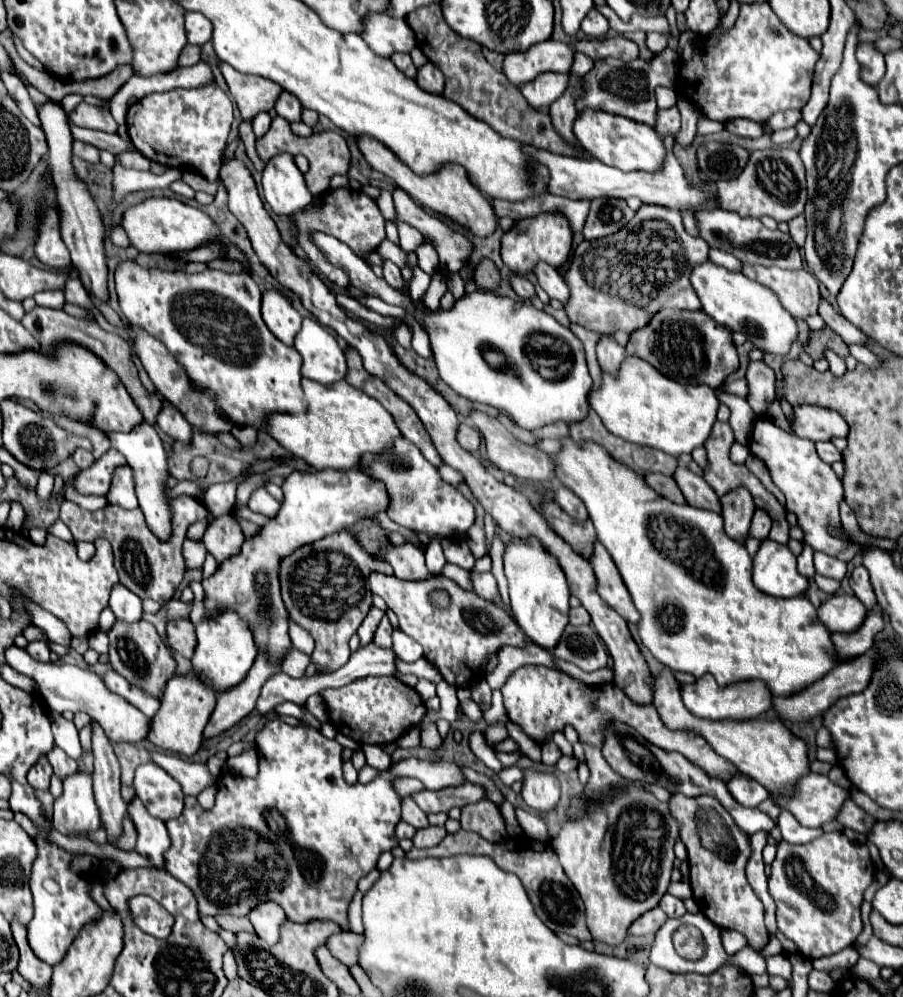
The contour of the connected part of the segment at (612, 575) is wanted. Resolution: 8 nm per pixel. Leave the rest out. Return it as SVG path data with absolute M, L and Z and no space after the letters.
M595 541L593 553L589 557L589 563L597 577L597 591L603 597L603 601L613 607L625 621L637 623L637 609L633 609L633 601L629 601L629 593L625 589L625 583L621 581L621 575L617 573L617 567L613 565L613 559L609 557L607 549Z

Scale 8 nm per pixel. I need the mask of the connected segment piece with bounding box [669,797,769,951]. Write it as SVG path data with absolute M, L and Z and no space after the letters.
M671 797L669 805L681 825L681 841L687 847L691 889L701 913L721 929L733 929L745 935L753 951L761 951L769 943L763 923L763 905L747 885L745 861L749 859L749 835L741 833L733 819L713 797Z

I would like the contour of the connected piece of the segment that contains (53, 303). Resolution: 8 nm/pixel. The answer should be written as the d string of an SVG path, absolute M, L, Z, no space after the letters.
M63 289L43 291L43 293L37 293L35 295L35 301L41 307L57 307L57 309L63 309L63 305L65 305L65 293L63 293Z

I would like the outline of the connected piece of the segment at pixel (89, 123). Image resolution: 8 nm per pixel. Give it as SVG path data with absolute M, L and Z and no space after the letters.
M79 103L69 113L69 119L77 127L89 127L89 129L99 129L99 131L109 131L109 133L117 131L117 123L115 123L115 119L111 117L109 111L97 109L97 107L87 105L87 103Z

